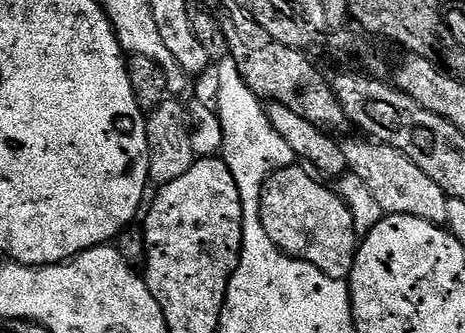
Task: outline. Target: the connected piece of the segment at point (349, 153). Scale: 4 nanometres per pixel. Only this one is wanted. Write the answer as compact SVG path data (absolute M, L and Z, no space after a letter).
M369 139L361 141L345 141L341 146L345 156L348 172L359 175L363 183L367 183L371 195L379 203L382 214L398 213L399 215L415 215L419 219L427 219L431 223L444 226L447 219L447 203L449 197L407 155L403 155L395 147L374 143Z

